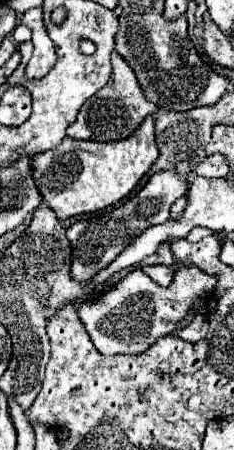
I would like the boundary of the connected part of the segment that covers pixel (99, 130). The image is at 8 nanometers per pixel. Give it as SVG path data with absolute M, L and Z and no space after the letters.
M114 51L112 53L112 75L104 89L100 89L94 97L90 97L80 113L78 119L68 127L68 137L86 139L86 141L122 141L130 137L138 125L146 119L146 115L156 115L158 105L148 101L134 77L134 71L122 61L122 57Z

